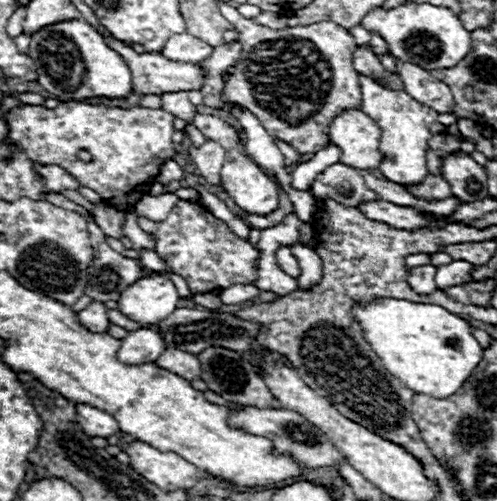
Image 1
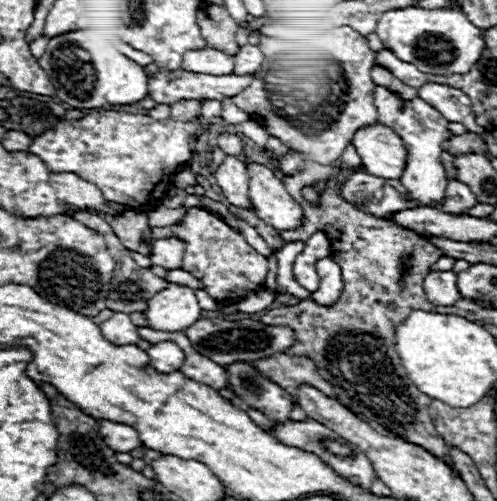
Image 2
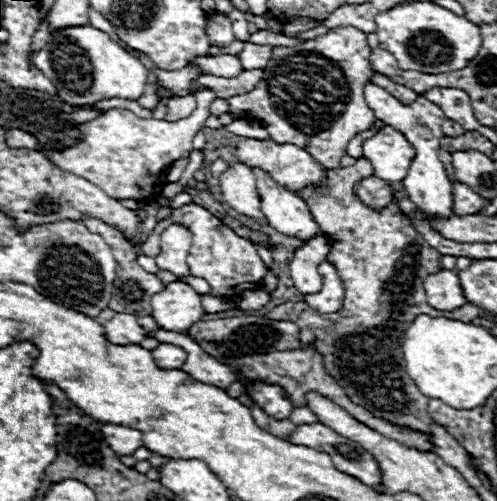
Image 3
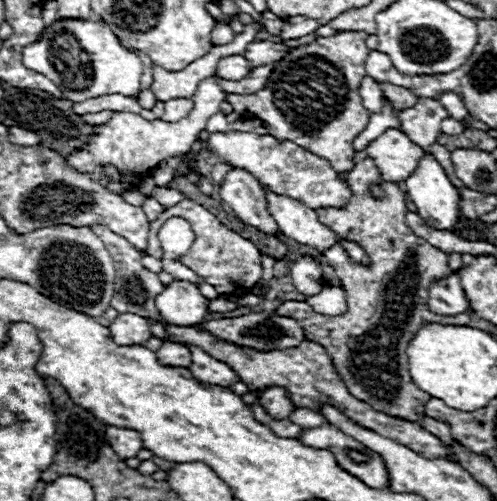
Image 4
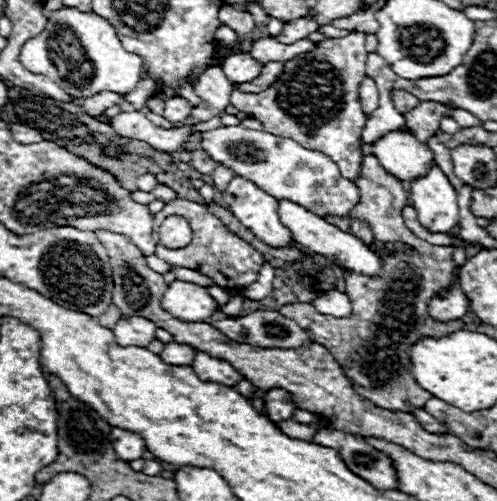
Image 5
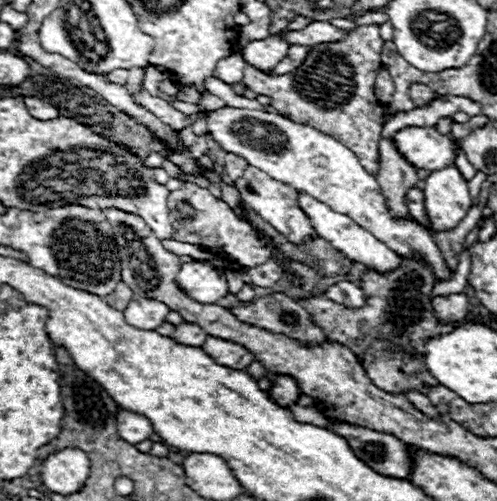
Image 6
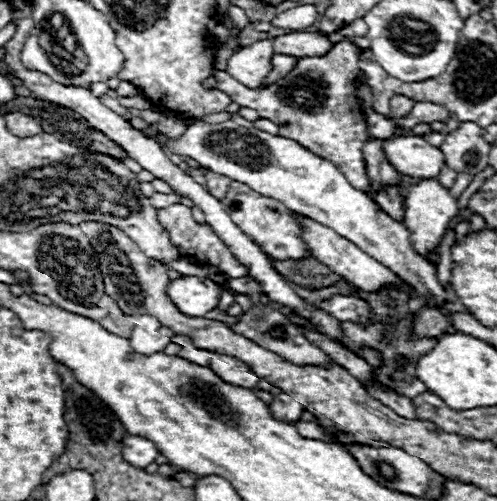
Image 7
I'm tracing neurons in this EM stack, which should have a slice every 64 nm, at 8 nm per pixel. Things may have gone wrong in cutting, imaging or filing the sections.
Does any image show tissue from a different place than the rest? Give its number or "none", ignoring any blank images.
none

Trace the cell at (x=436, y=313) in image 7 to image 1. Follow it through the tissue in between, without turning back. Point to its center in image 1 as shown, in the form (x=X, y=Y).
(x=422, y=280)

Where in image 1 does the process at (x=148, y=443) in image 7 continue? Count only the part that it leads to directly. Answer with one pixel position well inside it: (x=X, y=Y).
(x=96, y=424)

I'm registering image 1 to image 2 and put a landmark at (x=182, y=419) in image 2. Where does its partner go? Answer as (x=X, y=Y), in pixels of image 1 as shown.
(x=162, y=408)

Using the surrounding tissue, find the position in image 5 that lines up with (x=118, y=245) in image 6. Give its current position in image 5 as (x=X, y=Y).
(x=109, y=265)

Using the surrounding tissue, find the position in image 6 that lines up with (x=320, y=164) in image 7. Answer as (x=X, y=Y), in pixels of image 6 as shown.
(x=340, y=154)

